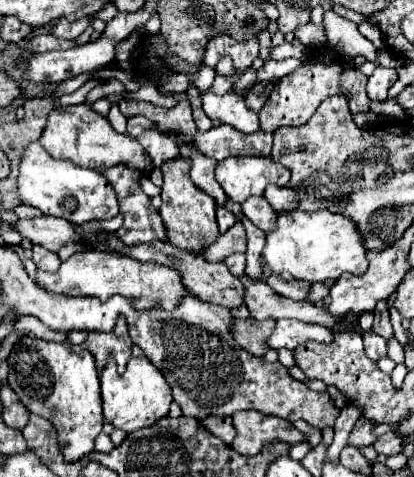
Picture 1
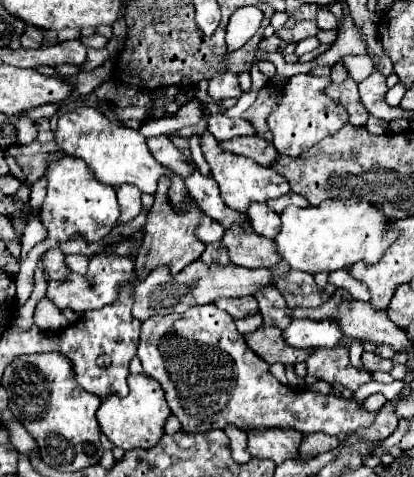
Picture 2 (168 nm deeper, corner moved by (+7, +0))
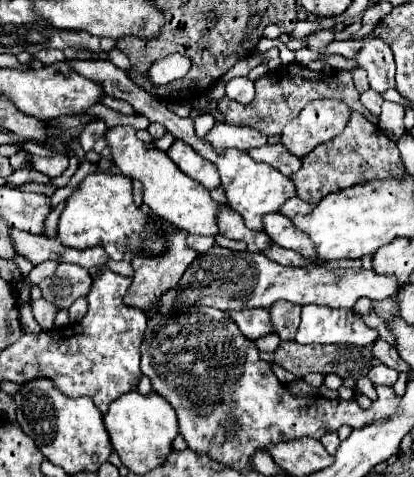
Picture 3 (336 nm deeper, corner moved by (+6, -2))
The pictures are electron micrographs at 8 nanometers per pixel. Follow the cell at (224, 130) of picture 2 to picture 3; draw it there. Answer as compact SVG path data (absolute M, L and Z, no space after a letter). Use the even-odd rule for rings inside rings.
M216 124L208 134L206 140L214 146L214 150L218 150L218 154L222 150L228 148L238 148L242 152L250 150L250 148L258 148L266 144L266 136L254 128L246 128L246 126L230 126L230 124Z

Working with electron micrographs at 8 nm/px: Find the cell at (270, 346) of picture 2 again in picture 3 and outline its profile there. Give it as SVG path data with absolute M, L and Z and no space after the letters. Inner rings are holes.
M282 342L280 348L274 354L262 352L262 360L266 362L278 362L282 368L292 372L298 378L304 378L306 374L320 372L320 374L338 374L340 378L362 378L368 374L370 366L374 366L374 356L372 356L372 346L350 346L350 344L332 344L332 346L320 346L320 344L308 344L302 346L298 342Z

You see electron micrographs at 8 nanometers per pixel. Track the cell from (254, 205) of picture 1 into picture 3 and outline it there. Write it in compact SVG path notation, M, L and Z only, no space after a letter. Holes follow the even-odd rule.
M268 214L264 216L264 230L274 244L296 250L310 262L322 262L320 258L314 258L314 244L310 242L310 238L306 238L306 234L300 234L300 230L292 224L290 218L282 214Z

